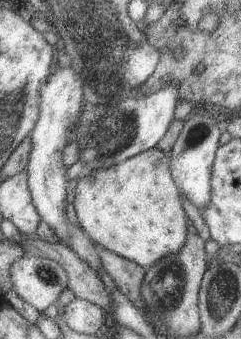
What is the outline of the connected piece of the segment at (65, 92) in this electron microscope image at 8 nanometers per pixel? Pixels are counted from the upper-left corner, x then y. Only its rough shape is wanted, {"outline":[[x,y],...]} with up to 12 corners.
{"outline":[[60,65],[39,89],[25,167],[54,240],[95,272],[98,248],[64,214],[64,146],[84,107],[83,79]]}

